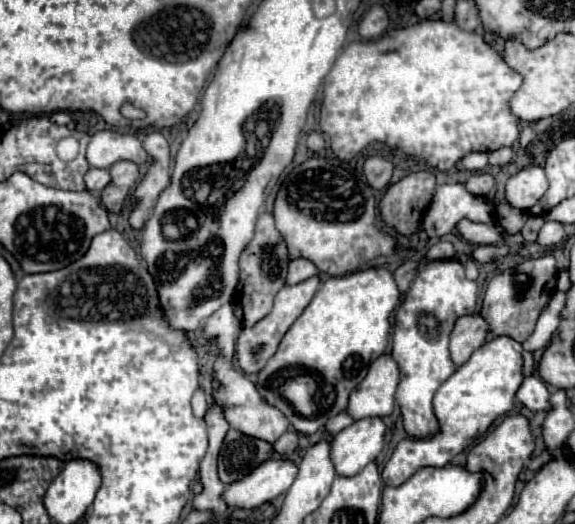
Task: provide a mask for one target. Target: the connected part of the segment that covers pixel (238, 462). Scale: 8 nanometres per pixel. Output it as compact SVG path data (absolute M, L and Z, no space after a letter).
M230 428L224 438L224 446L220 450L220 460L218 460L220 480L224 484L236 482L244 478L252 468L268 460L270 456L272 456L272 446L268 442L244 436L234 428Z

